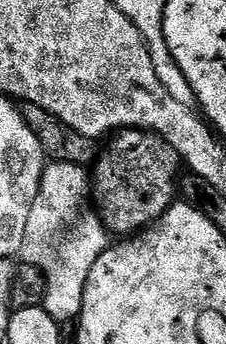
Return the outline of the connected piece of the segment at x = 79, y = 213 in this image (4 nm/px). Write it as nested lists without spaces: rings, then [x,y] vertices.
[[[63,162],[43,165],[40,188],[36,200],[32,200],[28,224],[24,227],[21,261],[40,268],[46,281],[42,306],[59,324],[73,323],[77,319],[88,272],[92,272],[92,264],[96,264],[108,245],[108,232],[88,201],[91,194],[87,167]]]

